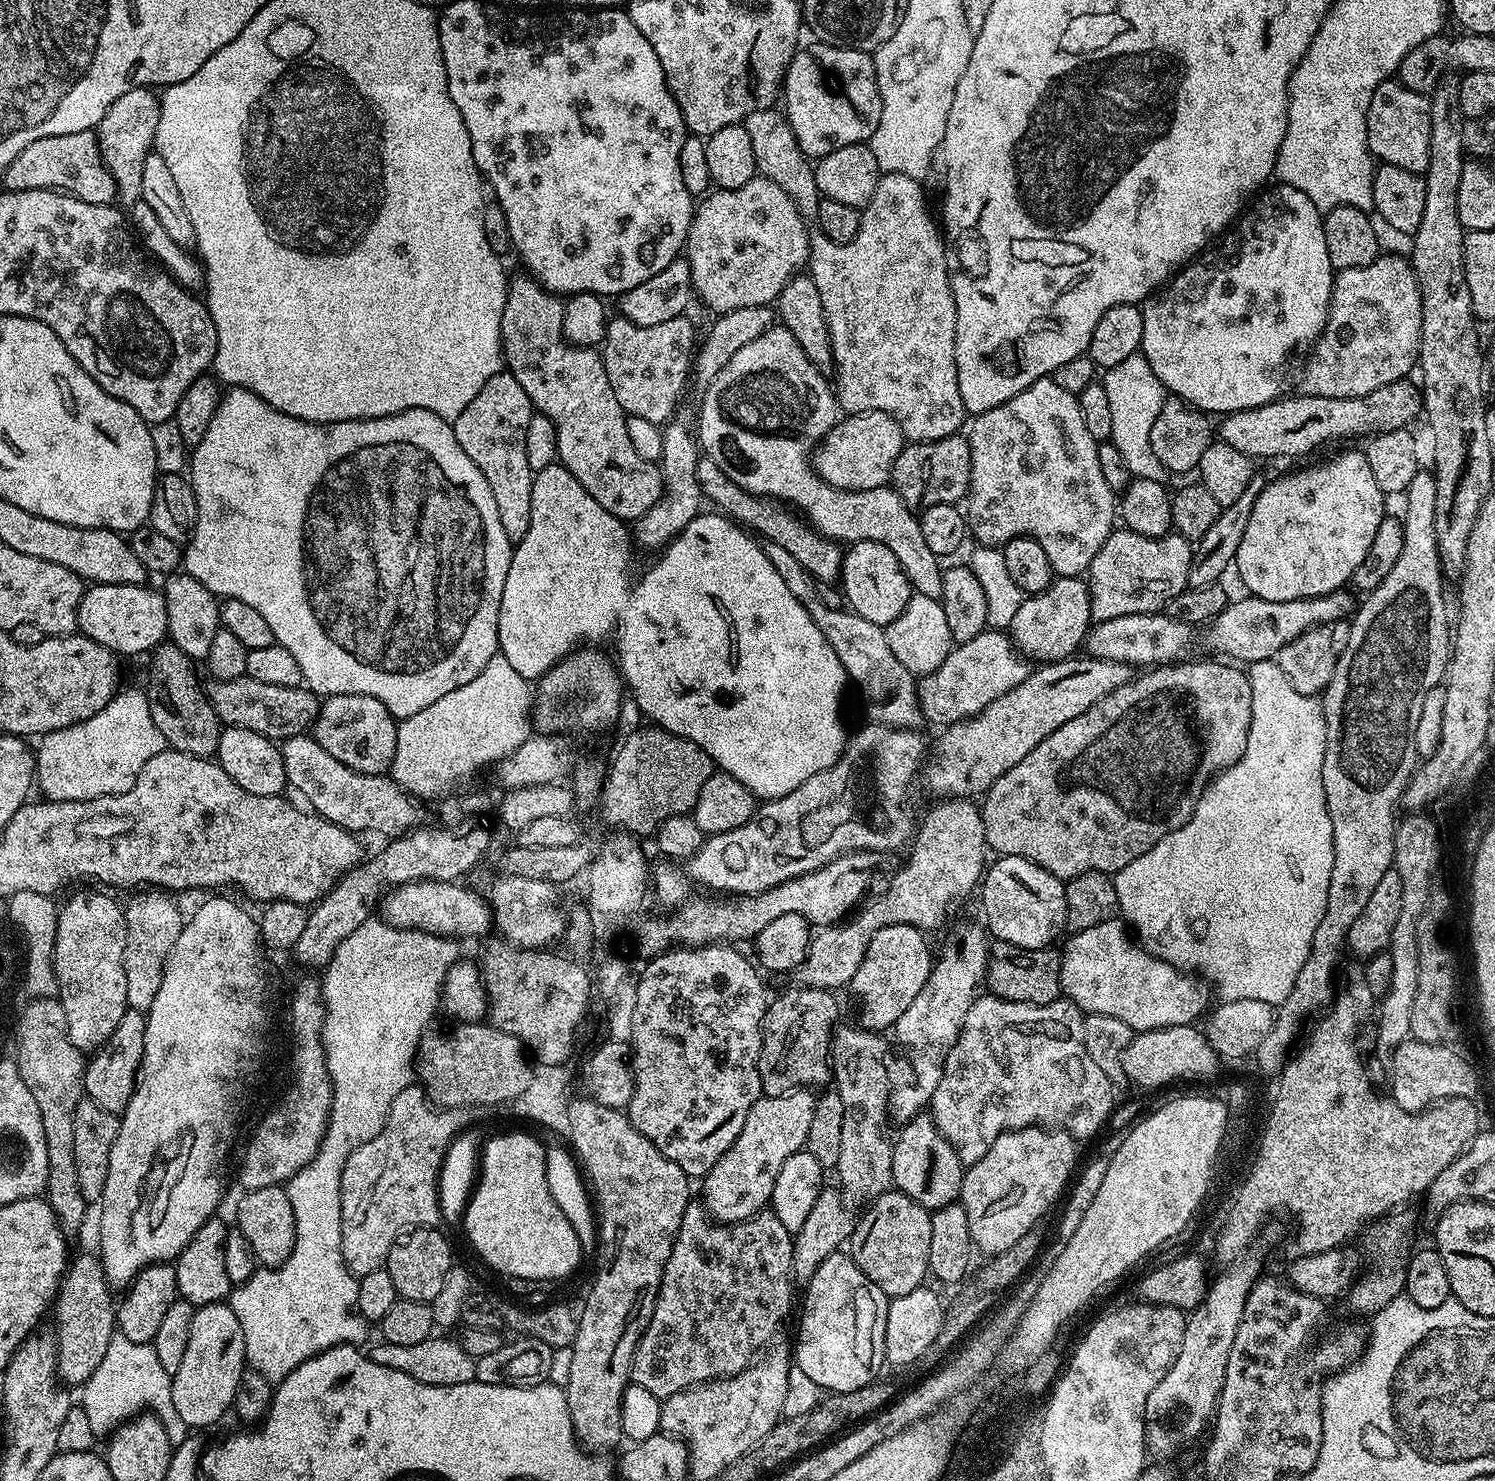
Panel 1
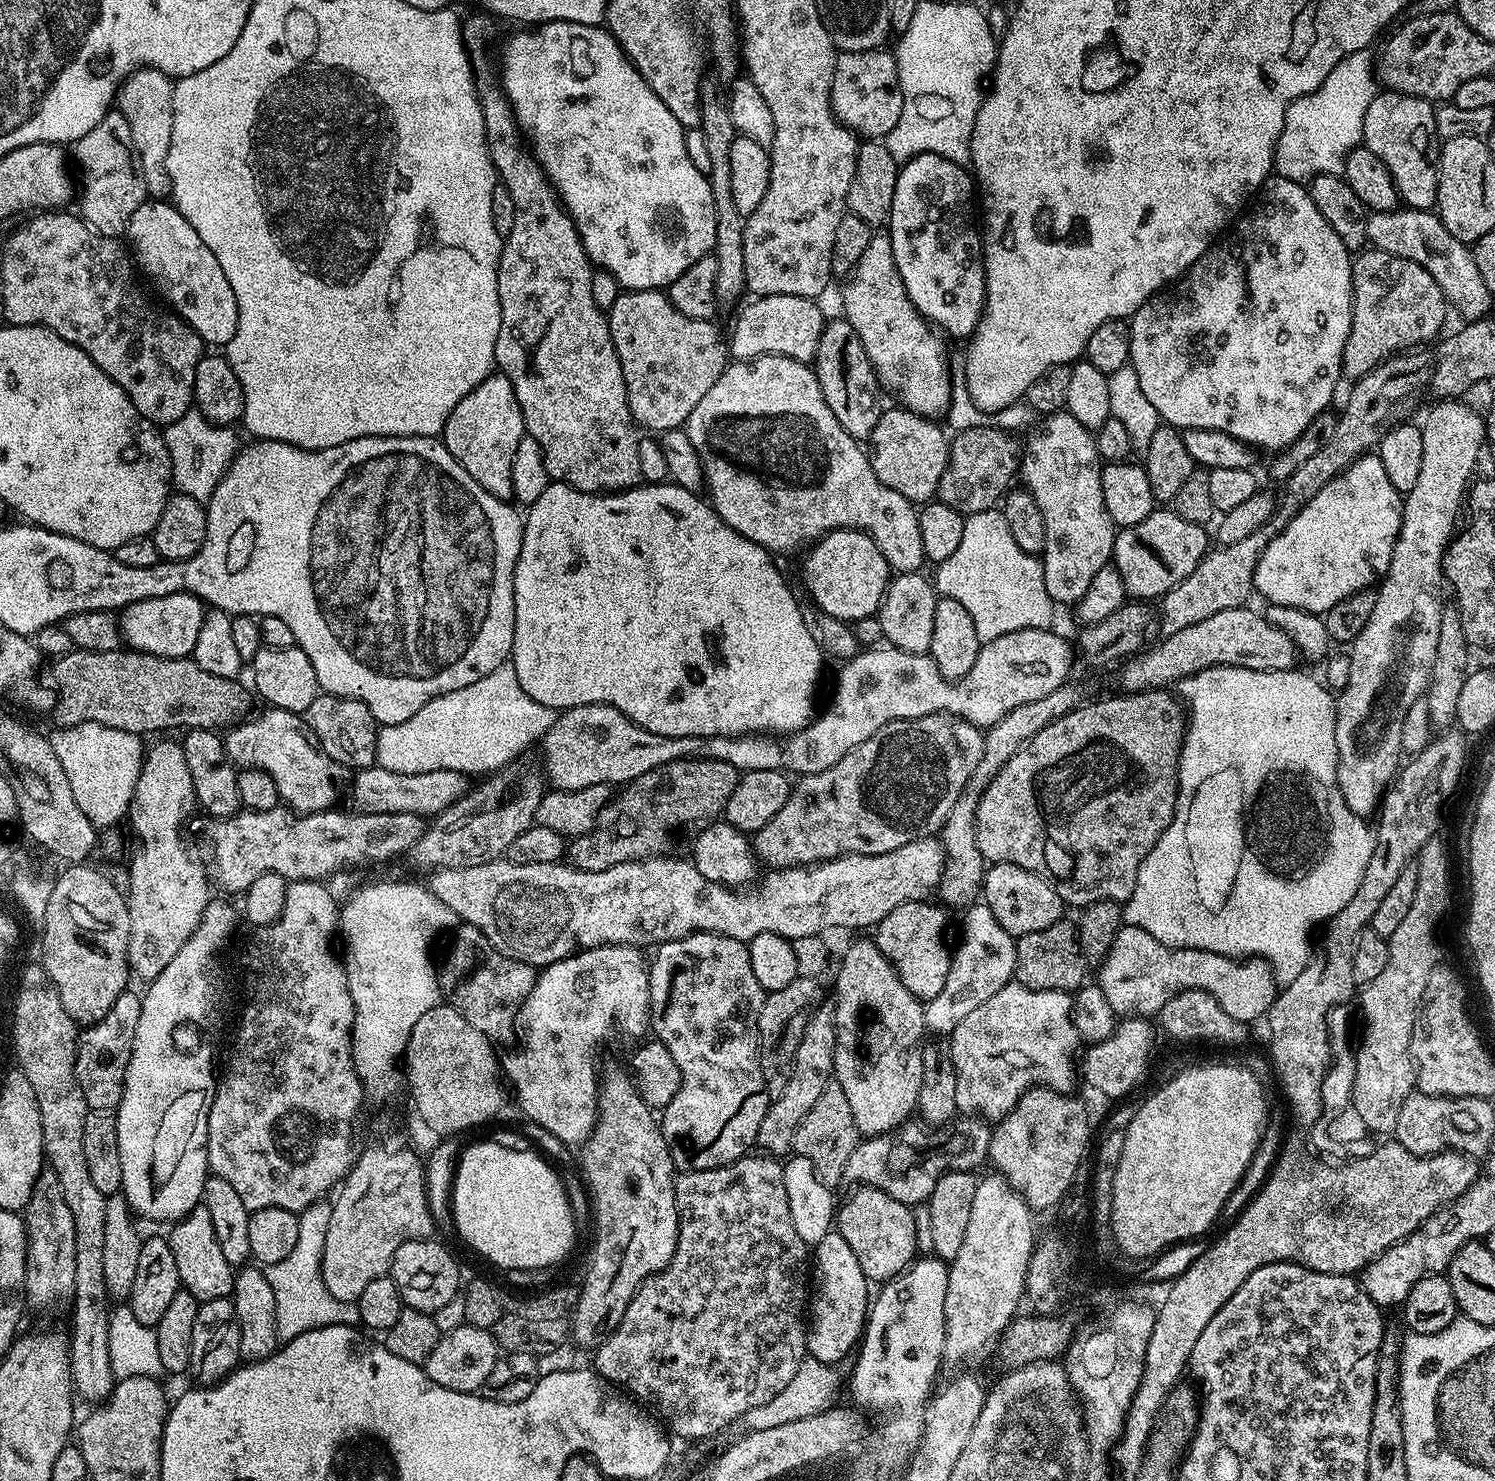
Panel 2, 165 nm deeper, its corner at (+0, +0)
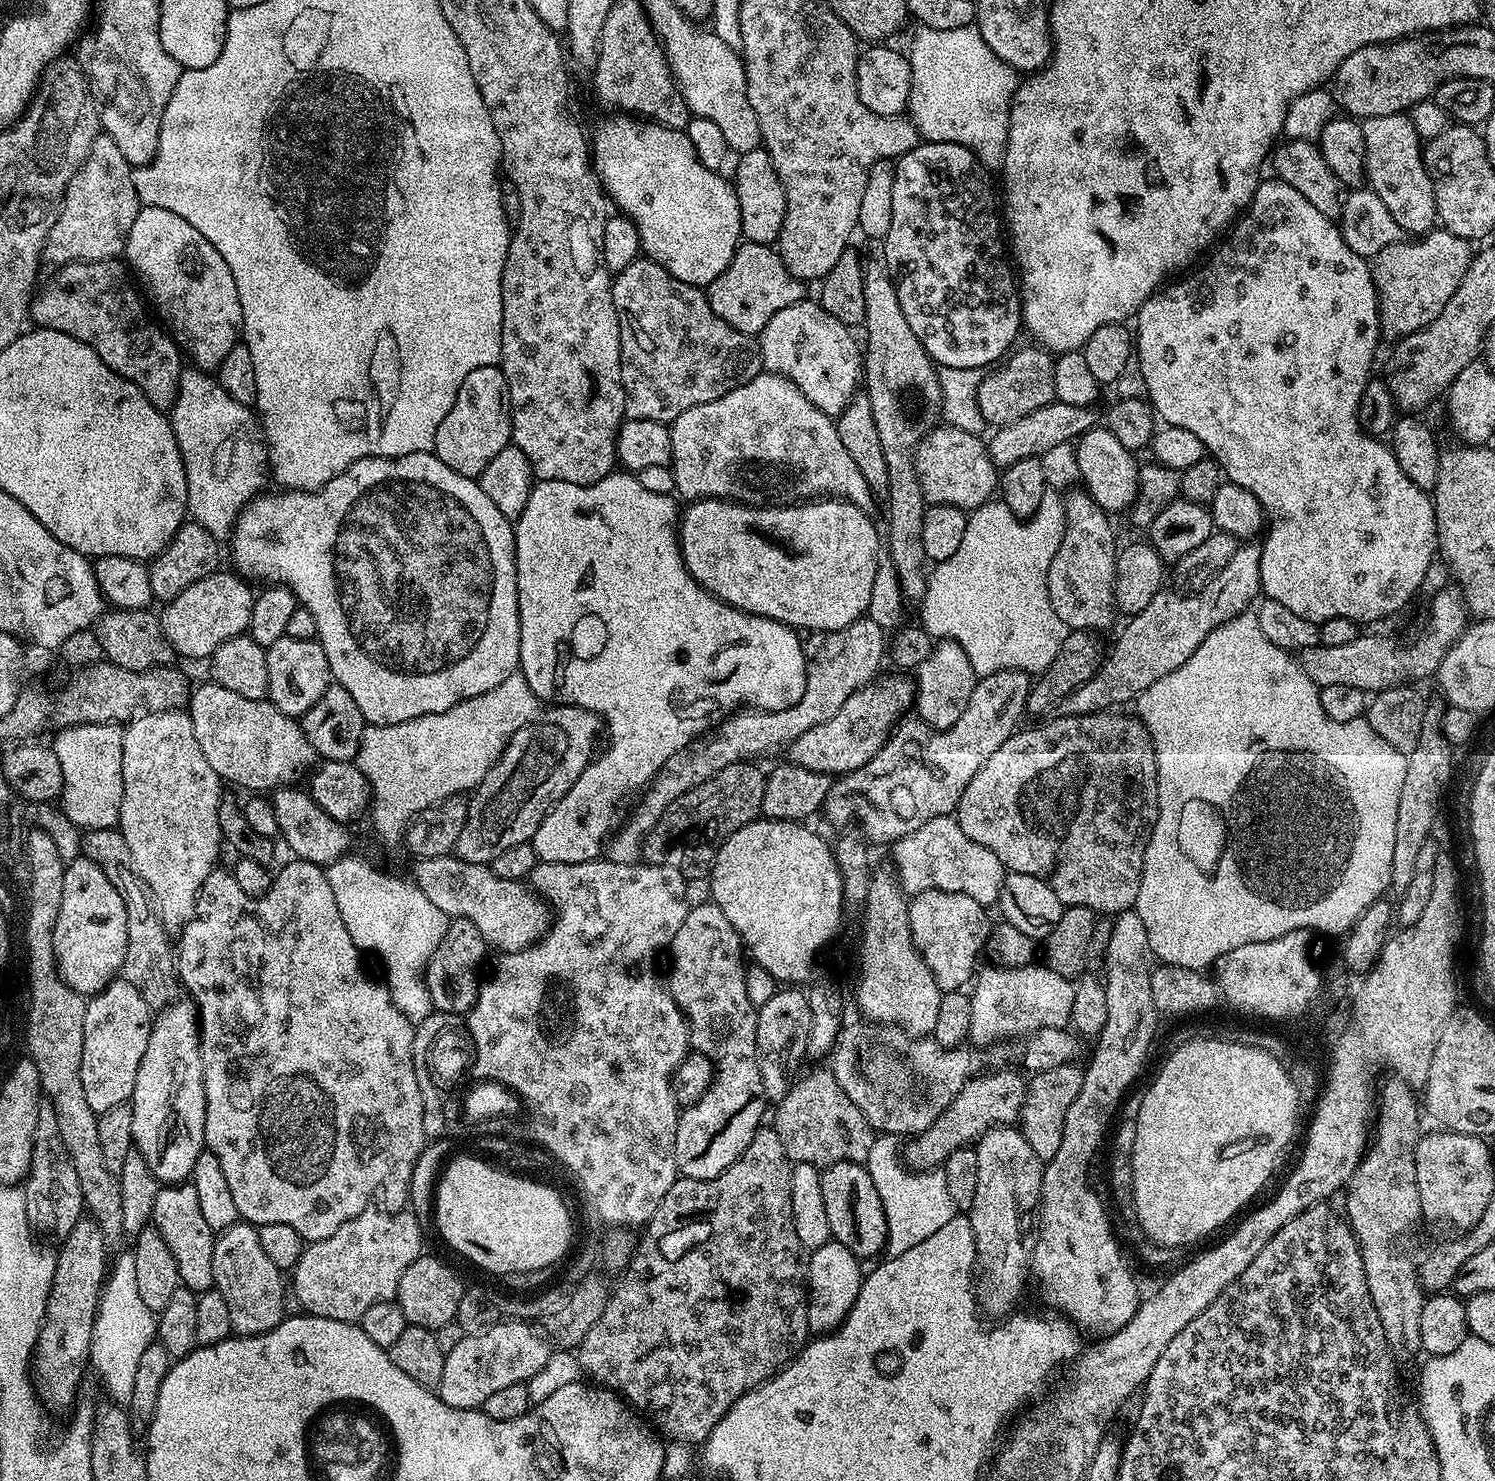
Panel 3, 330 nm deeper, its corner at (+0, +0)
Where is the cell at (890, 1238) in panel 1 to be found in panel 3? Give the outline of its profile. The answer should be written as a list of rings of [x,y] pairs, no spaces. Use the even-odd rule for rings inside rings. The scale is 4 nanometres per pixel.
[[[854,1162],[829,1164],[821,1171],[820,1181],[822,1199],[826,1205],[826,1222],[830,1222],[832,1239],[846,1246],[846,1250],[850,1250],[858,1258],[879,1257],[888,1243],[886,1214],[865,1165]]]

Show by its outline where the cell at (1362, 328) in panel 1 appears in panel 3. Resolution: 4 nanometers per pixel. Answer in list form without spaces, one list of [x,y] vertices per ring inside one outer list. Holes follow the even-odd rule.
[[[1433,230],[1423,233],[1419,238],[1401,238],[1396,244],[1378,250],[1378,254],[1371,257],[1370,267],[1372,281],[1376,287],[1376,302],[1380,310],[1380,330],[1392,342],[1399,341],[1411,332],[1425,328],[1438,314],[1442,314],[1442,306],[1450,302],[1450,294],[1458,290],[1458,282],[1462,282],[1462,274],[1466,274],[1468,264],[1472,261],[1474,252],[1469,241],[1455,236],[1453,232]]]

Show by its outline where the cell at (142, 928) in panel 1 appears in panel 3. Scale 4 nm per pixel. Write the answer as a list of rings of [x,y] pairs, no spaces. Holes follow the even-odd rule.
[[[177,710],[174,712],[144,712],[135,718],[127,721],[122,738],[122,806],[120,807],[120,822],[118,830],[126,838],[126,846],[130,846],[130,858],[134,870],[142,878],[148,895],[152,897],[152,904],[156,908],[156,917],[164,924],[165,930],[169,934],[179,933],[190,922],[190,918],[196,913],[196,896],[200,893],[202,882],[212,873],[216,860],[220,856],[222,849],[222,837],[218,826],[218,810],[222,806],[220,800],[220,787],[222,781],[220,775],[206,762],[206,754],[198,746],[198,738],[194,738],[194,722],[189,718],[187,711]]]

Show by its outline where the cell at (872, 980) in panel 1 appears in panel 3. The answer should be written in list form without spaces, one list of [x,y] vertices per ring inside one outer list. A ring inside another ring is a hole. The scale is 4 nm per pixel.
[[[926,890],[925,892],[915,893],[915,895],[909,899],[908,913],[910,914],[910,934],[914,938],[914,946],[918,950],[918,954],[926,962],[930,974],[936,979],[936,984],[940,987],[941,993],[959,992],[965,987],[964,983],[966,983],[967,980],[971,981],[973,979],[974,973],[978,968],[976,959],[979,958],[980,952],[982,956],[982,953],[985,951],[988,937],[990,935],[990,923],[988,924],[988,916],[984,912],[987,912],[985,905],[974,902],[974,898],[966,898],[966,894],[950,894],[949,892],[943,892],[942,890]]]

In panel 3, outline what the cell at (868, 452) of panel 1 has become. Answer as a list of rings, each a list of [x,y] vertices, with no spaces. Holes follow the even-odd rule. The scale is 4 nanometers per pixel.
[[[951,426],[933,428],[925,434],[924,441],[917,444],[916,473],[922,486],[922,494],[928,504],[953,504],[965,510],[980,508],[993,499],[998,488],[998,469],[988,452],[987,443],[979,435]]]

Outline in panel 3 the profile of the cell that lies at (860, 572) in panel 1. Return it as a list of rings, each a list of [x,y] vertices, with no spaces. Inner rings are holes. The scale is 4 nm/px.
[[[817,498],[811,502],[797,502],[794,504],[786,504],[783,506],[753,506],[750,504],[737,504],[735,500],[693,500],[683,509],[680,522],[678,525],[678,531],[680,533],[680,553],[684,558],[684,565],[692,577],[700,583],[700,587],[706,589],[711,596],[716,596],[722,602],[726,602],[730,607],[737,608],[743,612],[749,612],[755,616],[761,616],[762,618],[770,618],[771,620],[777,620],[783,624],[788,625],[790,628],[797,630],[803,630],[808,628],[812,632],[829,632],[830,630],[842,630],[842,626],[850,626],[850,622],[860,619],[861,616],[867,613],[870,606],[870,590],[874,586],[874,574],[878,570],[878,562],[882,559],[882,536],[876,533],[876,528],[872,525],[872,520],[868,517],[869,513],[865,509],[849,504],[846,500],[838,500],[835,498]]]

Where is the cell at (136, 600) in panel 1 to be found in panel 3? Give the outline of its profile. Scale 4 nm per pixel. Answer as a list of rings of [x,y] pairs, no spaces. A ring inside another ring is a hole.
[[[217,570],[211,572],[206,578],[198,578],[194,586],[186,586],[178,598],[167,601],[163,605],[164,613],[159,613],[160,629],[166,638],[166,642],[172,647],[177,657],[185,656],[188,660],[207,661],[222,646],[222,642],[230,642],[230,638],[243,636],[250,626],[250,610],[254,599],[253,589],[248,589],[249,581],[241,578],[235,571]]]

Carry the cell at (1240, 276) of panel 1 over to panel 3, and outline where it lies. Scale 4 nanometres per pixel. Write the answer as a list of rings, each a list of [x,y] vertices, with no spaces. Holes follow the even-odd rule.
[[[1275,178],[1267,180],[1256,185],[1251,204],[1227,233],[1228,241],[1197,272],[1189,271],[1185,280],[1161,287],[1140,307],[1134,317],[1134,356],[1140,362],[1146,399],[1157,417],[1165,425],[1198,434],[1211,459],[1219,462],[1225,477],[1231,483],[1242,486],[1242,490],[1250,490],[1270,517],[1266,535],[1260,544],[1260,587],[1263,595],[1274,602],[1282,602],[1282,606],[1294,610],[1298,618],[1312,620],[1317,625],[1330,618],[1348,618],[1364,626],[1402,611],[1419,590],[1420,583],[1427,578],[1432,556],[1434,560],[1438,552],[1436,505],[1429,493],[1414,486],[1414,482],[1402,474],[1391,447],[1383,439],[1365,431],[1359,422],[1359,406],[1373,375],[1372,359],[1376,356],[1376,343],[1382,340],[1380,310],[1369,261],[1354,254],[1354,250],[1346,246],[1339,227],[1322,214],[1322,210],[1310,206],[1310,202],[1306,202],[1294,186]],[[1304,544],[1328,544],[1324,552],[1332,552],[1332,560],[1336,560],[1336,564],[1332,564],[1332,572],[1320,572],[1320,576],[1348,576],[1348,568],[1352,568],[1352,580],[1356,580],[1356,584],[1320,584],[1316,568],[1312,568],[1312,576],[1308,576],[1308,572],[1296,572],[1296,568],[1300,568],[1300,564],[1296,564],[1296,556],[1304,552]]]

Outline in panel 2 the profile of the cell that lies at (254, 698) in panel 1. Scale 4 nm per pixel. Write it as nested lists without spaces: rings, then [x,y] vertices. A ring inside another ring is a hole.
[[[73,650],[55,657],[53,664],[55,723],[60,726],[98,722],[114,726],[114,730],[145,734],[159,728],[215,729],[216,724],[239,724],[249,715],[249,689],[244,689],[239,679],[206,674],[190,658],[166,658],[131,650]]]

